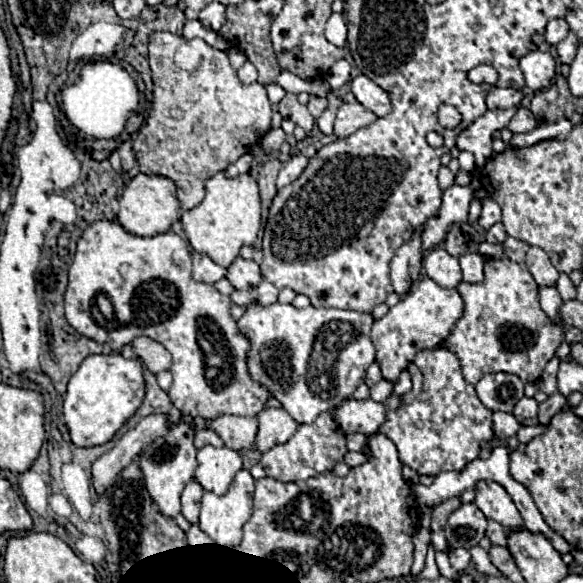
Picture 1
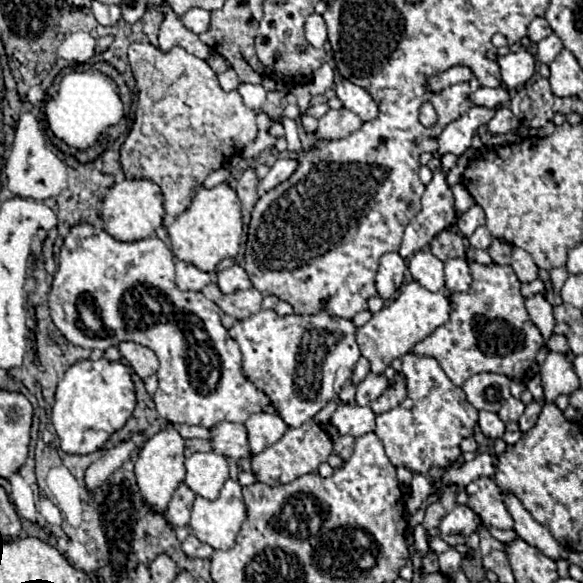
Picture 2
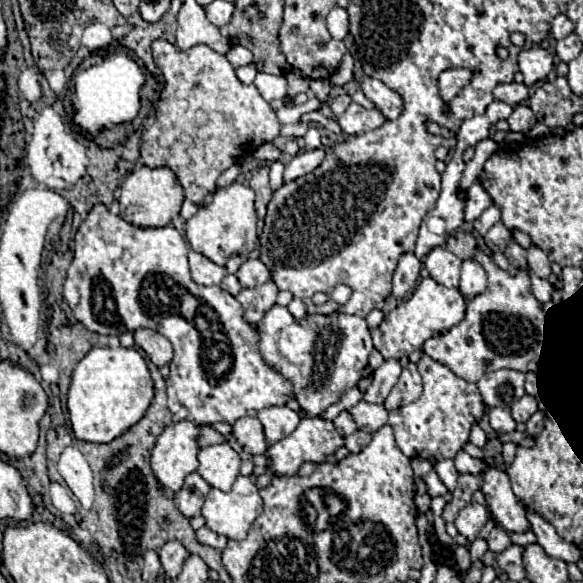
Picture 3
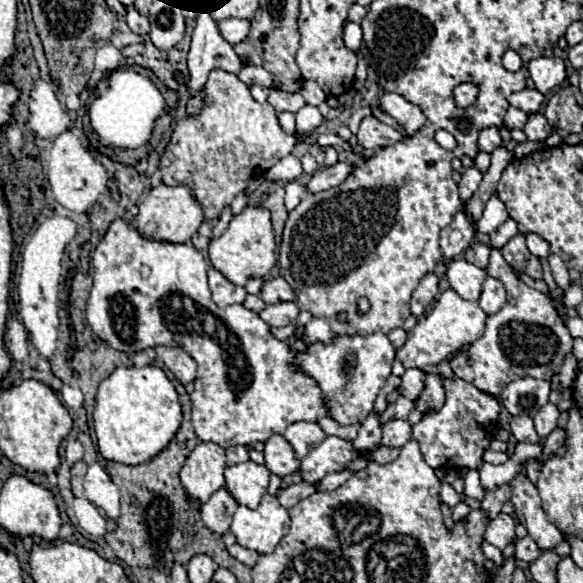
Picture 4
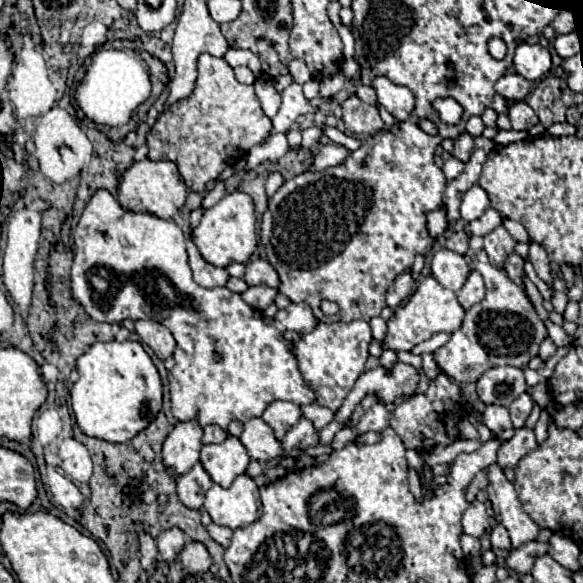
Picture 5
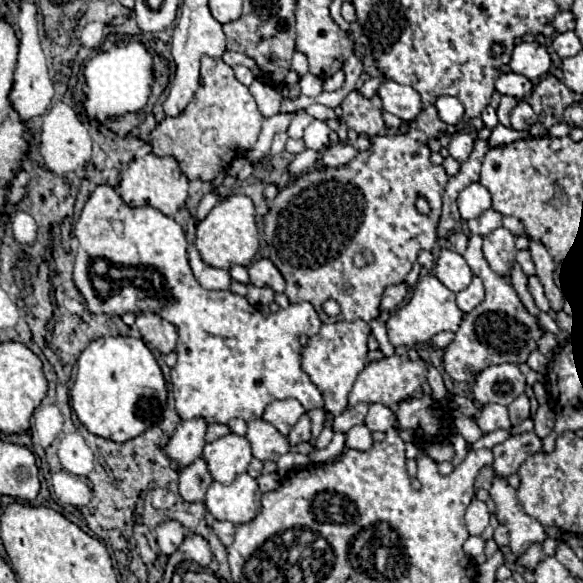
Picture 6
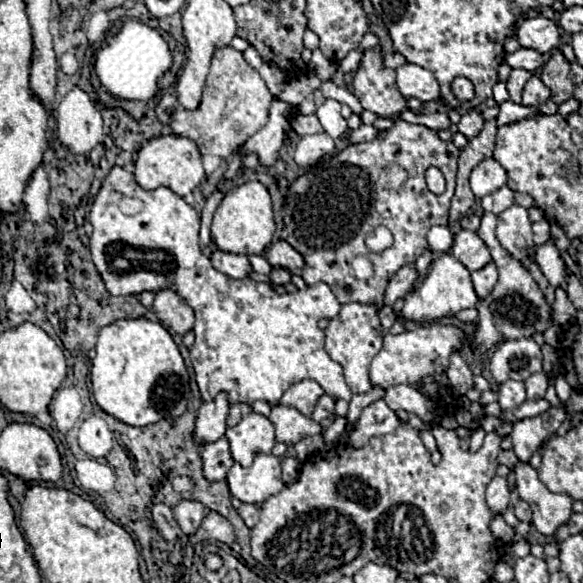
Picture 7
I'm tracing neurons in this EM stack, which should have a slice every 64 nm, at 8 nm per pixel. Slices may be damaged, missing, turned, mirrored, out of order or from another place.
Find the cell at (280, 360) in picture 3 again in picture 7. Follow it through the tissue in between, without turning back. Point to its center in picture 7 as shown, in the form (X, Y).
(353, 337)

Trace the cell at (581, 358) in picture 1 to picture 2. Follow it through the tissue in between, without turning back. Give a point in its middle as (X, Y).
(559, 344)

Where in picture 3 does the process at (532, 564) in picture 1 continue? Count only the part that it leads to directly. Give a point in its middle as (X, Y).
(547, 575)

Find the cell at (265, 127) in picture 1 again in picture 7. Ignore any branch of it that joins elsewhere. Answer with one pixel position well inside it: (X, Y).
(236, 102)

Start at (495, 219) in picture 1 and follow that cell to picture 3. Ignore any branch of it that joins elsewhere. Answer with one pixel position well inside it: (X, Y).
(485, 222)

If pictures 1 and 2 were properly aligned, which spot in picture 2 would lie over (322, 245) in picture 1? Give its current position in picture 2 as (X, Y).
(306, 250)

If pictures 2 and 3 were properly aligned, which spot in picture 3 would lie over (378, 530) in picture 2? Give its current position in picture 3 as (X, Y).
(389, 526)

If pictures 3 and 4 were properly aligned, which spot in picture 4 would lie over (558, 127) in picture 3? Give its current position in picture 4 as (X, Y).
(574, 136)

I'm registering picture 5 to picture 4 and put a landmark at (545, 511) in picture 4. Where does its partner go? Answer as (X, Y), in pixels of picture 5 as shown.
(518, 501)

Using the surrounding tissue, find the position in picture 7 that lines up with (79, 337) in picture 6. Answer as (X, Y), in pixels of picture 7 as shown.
(96, 324)

